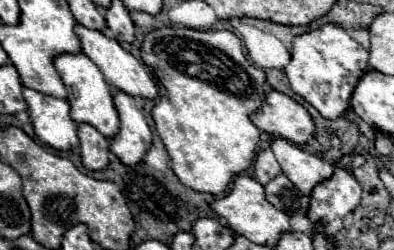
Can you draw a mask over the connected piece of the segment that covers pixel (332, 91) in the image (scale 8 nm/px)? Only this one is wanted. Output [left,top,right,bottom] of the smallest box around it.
[286,24,368,120]

